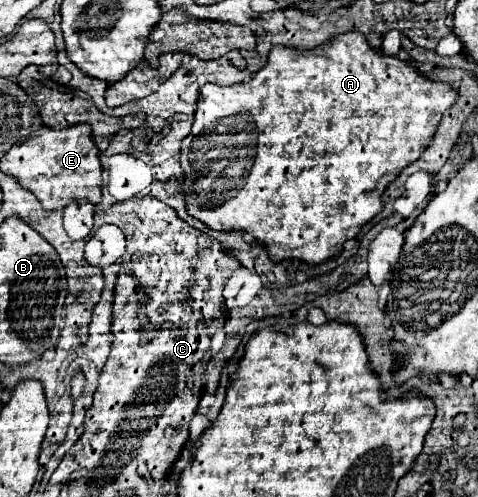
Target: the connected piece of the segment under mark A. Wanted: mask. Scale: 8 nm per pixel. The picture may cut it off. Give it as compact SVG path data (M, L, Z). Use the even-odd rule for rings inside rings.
M348 31L344 35L338 35L330 43L320 45L312 51L296 51L296 49L288 49L282 45L274 47L270 51L266 67L262 67L248 83L240 83L240 85L232 85L232 87L220 87L214 83L206 83L200 89L198 107L194 113L194 125L192 125L190 135L182 141L182 149L180 149L180 165L184 169L182 193L184 193L184 201L186 201L186 211L188 211L188 215L196 217L198 221L202 221L204 225L208 225L214 231L250 233L258 243L262 243L266 247L266 251L274 263L296 259L296 261L308 263L312 267L320 265L320 263L328 261L330 257L340 255L344 241L354 239L360 233L360 229L374 215L378 215L384 209L382 195L384 195L386 187L400 175L400 169L408 167L410 163L414 163L418 159L418 155L422 155L422 151L428 147L432 135L440 123L444 111L450 109L450 105L454 105L456 99L458 99L458 95L446 83L434 83L434 81L426 79L418 69L410 67L408 63L404 63L396 57L382 55L376 49L370 49L364 35L358 31ZM228 155L230 155L230 159L246 159L246 183L242 183L242 191L238 191L238 195L234 195L234 199L222 199L222 203L206 203L206 195L202 195L202 191L198 191L198 187L202 187L202 175L206 175L206 171L214 171L214 163L222 163Z

